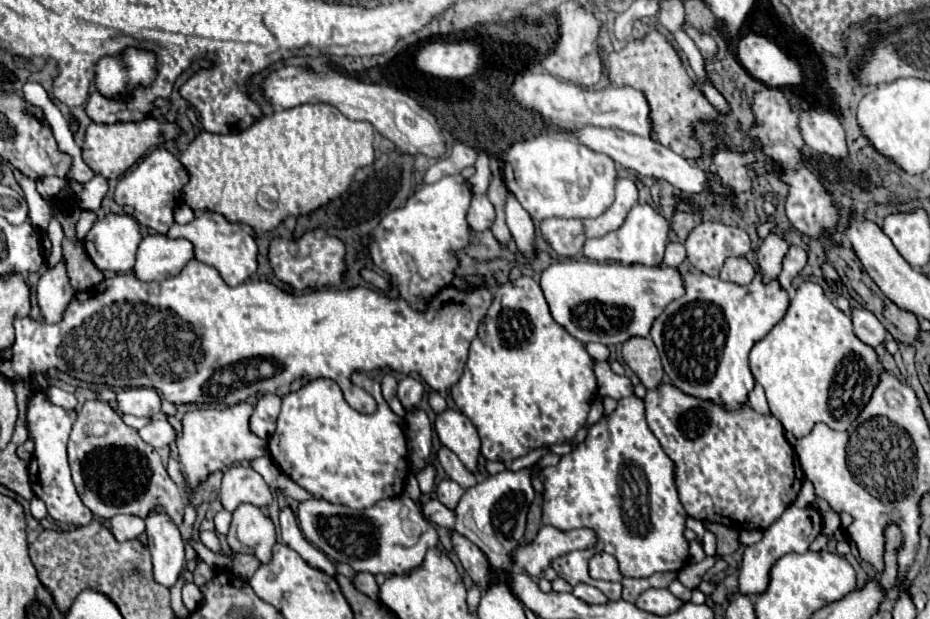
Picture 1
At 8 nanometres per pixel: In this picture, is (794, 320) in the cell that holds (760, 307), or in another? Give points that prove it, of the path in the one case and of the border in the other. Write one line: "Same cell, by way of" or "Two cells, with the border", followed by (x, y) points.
Two cells, with the border (755, 383), (749, 365), (751, 349), (758, 340), (762, 340), (784, 318), (790, 305), (791, 294)

